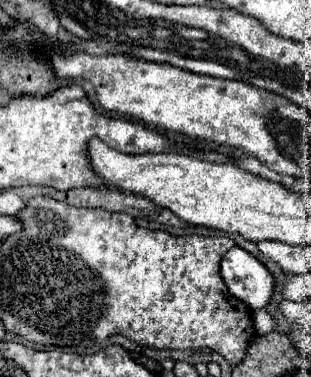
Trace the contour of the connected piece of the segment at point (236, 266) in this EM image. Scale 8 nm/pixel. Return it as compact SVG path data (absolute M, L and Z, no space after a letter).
M234 246L220 262L220 274L230 294L242 300L248 308L264 308L272 296L272 276L262 262L246 250Z

